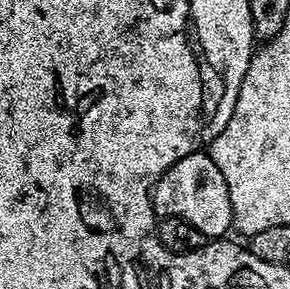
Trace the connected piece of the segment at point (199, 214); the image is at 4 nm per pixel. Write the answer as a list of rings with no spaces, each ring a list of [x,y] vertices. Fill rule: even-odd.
[[[203,150],[174,161],[174,165],[160,175],[152,193],[152,205],[157,212],[176,215],[194,225],[194,229],[198,229],[208,241],[225,238],[229,234],[227,231],[233,230],[230,189],[226,185],[226,177],[222,177],[222,169],[214,165],[211,154]]]

